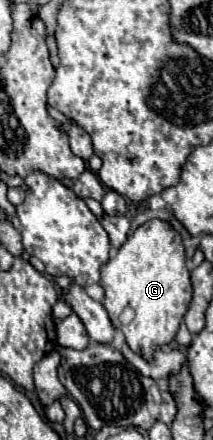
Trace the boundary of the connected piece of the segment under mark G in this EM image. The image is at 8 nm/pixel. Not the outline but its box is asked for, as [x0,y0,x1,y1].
[101,222,191,362]

